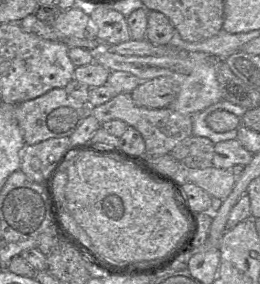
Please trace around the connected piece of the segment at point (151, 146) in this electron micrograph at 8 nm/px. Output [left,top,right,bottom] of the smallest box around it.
[88,93,192,157]

